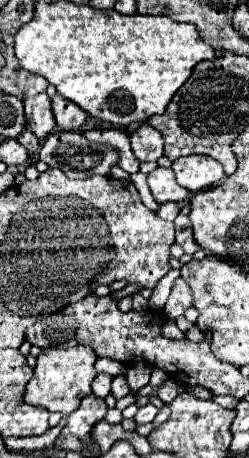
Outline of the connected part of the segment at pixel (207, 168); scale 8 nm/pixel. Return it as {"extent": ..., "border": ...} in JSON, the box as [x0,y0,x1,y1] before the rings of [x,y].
{"extent":[172,154,224,192],"border":[[[200,154],[174,160],[172,170],[176,174],[176,182],[190,192],[198,192],[206,186],[218,186],[224,180],[222,166],[214,158]]]}

